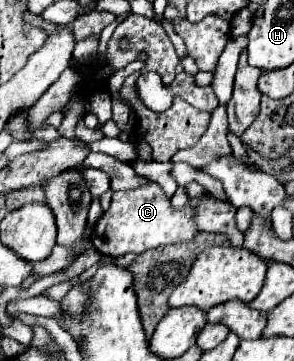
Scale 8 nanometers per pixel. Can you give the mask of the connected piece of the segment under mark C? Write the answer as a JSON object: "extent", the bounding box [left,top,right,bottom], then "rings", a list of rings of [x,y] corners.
{"extent":[90,182,200,258],"rings":[[[148,182],[136,190],[114,192],[110,208],[100,216],[100,220],[94,226],[94,232],[90,236],[92,246],[102,256],[118,258],[128,252],[140,254],[140,252],[146,252],[146,250],[152,250],[158,246],[188,242],[188,240],[196,238],[196,234],[200,232],[194,224],[196,204],[198,204],[198,198],[190,198],[184,208],[180,208],[180,210],[172,208],[170,198],[154,182]]]}

